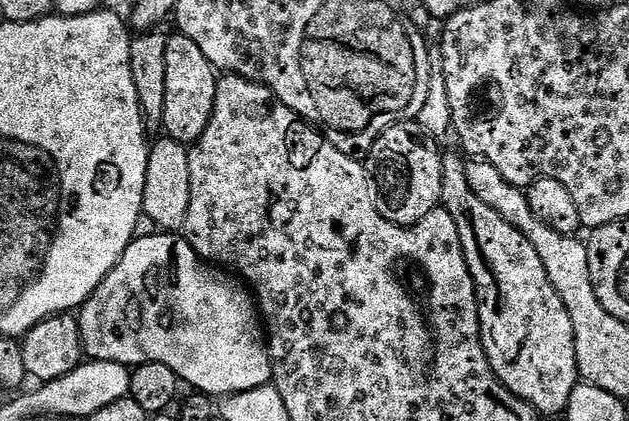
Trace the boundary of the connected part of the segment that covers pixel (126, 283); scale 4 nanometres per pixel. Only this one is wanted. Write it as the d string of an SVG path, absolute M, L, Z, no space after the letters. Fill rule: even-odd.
M152 233L156 234L132 239L116 267L79 311L87 357L98 362L125 364L164 362L181 383L188 385L189 382L193 391L213 396L241 394L269 385L272 382L272 355L253 291L231 273L205 262L188 239L179 233Z

